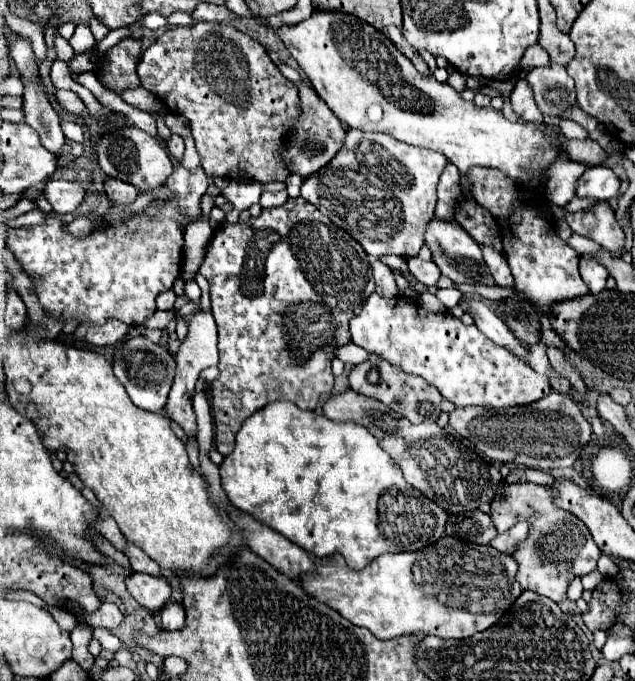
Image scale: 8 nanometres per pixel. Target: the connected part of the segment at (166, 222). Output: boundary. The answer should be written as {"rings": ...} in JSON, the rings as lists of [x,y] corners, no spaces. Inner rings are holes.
{"rings":[[[175,161],[171,177],[161,187],[171,189],[175,197],[161,199],[161,205],[159,205],[159,199],[151,199],[151,203],[145,207],[143,213],[123,219],[119,223],[103,221],[101,227],[97,227],[83,239],[67,233],[67,223],[63,223],[53,213],[45,215],[45,223],[41,225],[7,231],[7,249],[15,255],[21,269],[33,281],[33,291],[37,293],[39,305],[49,317],[61,319],[63,323],[75,319],[79,325],[81,323],[103,325],[107,319],[119,319],[127,325],[139,325],[143,319],[147,319],[157,311],[155,297],[163,291],[169,291],[175,279],[181,275],[183,229],[187,223],[199,219],[201,215],[199,199],[205,195],[209,187],[209,179],[203,167],[197,167],[191,171],[191,169],[185,169],[181,161]]]}

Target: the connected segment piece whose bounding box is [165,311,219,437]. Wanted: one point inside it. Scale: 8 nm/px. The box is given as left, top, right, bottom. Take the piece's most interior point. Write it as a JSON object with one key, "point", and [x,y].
{"point":[199,350]}

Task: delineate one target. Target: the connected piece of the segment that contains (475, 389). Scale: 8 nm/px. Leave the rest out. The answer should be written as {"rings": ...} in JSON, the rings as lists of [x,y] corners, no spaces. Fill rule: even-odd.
{"rings":[[[373,293],[361,313],[351,319],[351,339],[397,369],[423,377],[457,407],[481,405],[501,409],[527,405],[543,399],[551,391],[547,375],[533,371],[525,361],[513,357],[509,349],[495,345],[475,325],[465,327],[449,311],[429,313],[401,295],[387,299]]]}

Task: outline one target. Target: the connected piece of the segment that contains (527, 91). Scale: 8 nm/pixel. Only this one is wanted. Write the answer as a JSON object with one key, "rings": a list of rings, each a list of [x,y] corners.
{"rings":[[[525,79],[517,81],[517,85],[511,93],[511,107],[513,107],[513,113],[525,121],[543,121],[543,115],[535,105],[531,87],[527,85]]]}

